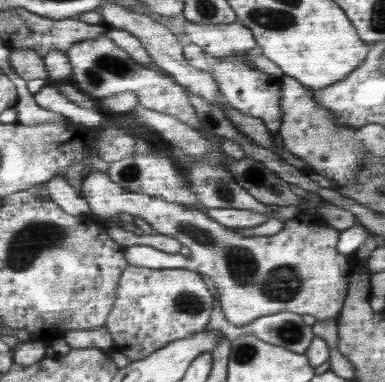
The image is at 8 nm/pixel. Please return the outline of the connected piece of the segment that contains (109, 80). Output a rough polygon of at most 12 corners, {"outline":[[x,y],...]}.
{"outline":[[106,34],[67,50],[71,81],[203,133],[179,83],[133,61]]}

